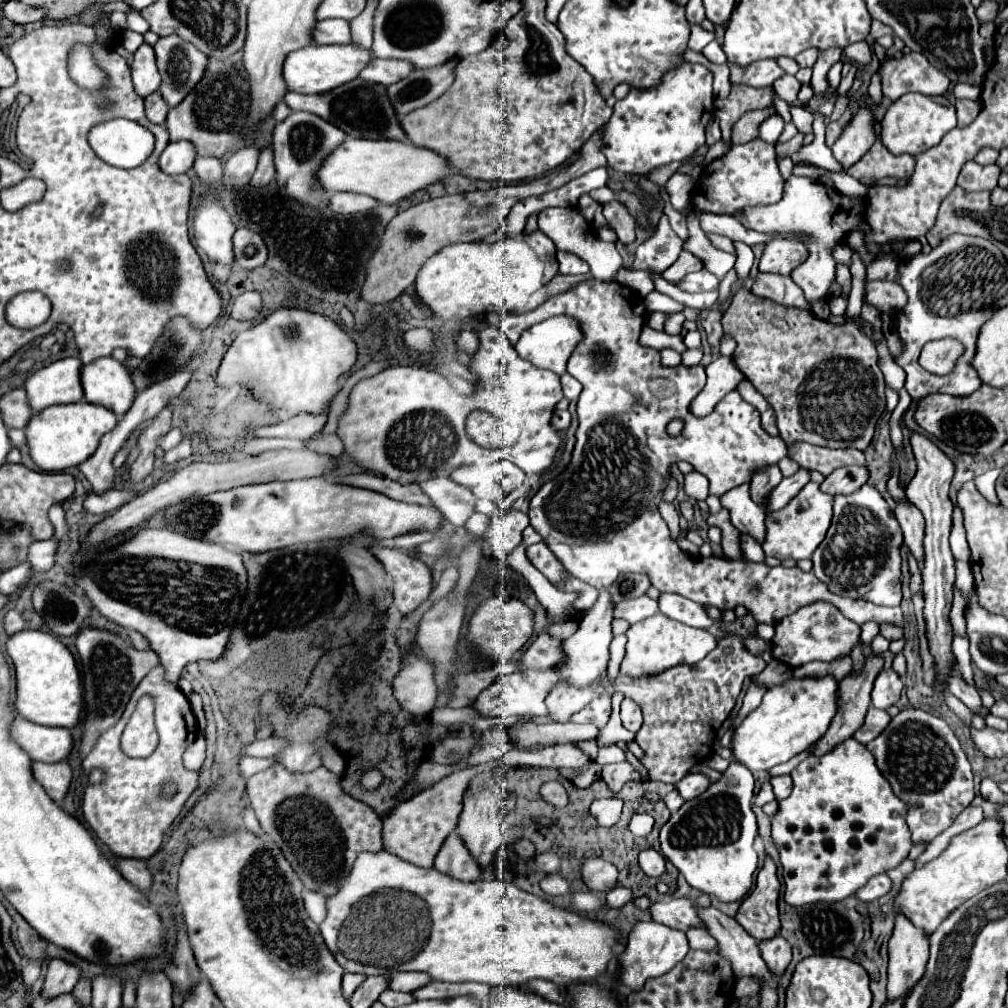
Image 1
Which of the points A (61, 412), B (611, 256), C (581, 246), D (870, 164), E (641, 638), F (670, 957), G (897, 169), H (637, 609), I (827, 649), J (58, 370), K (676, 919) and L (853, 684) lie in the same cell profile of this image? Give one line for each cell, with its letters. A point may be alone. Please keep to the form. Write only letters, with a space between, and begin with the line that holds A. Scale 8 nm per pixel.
A
B C
D G
E
F
H
I
J
K
L

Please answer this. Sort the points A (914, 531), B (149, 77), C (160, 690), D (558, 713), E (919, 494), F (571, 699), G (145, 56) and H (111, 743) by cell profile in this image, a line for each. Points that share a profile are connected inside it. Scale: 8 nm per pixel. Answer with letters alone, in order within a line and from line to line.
A
B G
C H
D F
E

